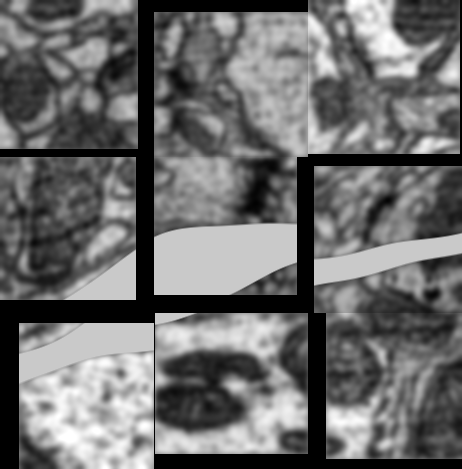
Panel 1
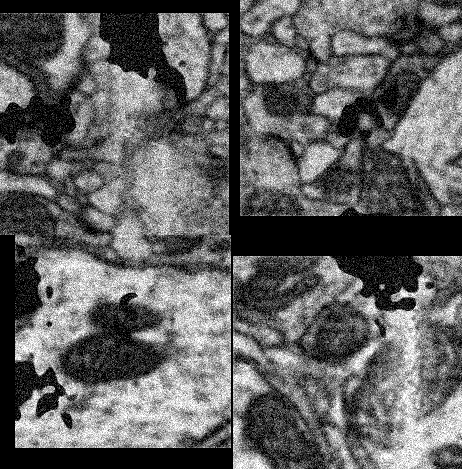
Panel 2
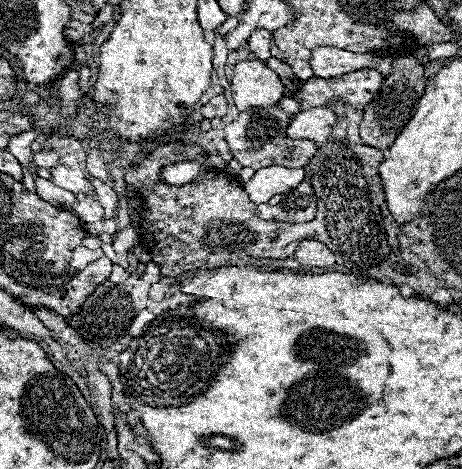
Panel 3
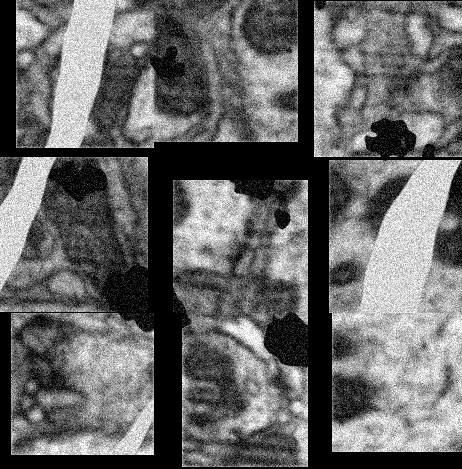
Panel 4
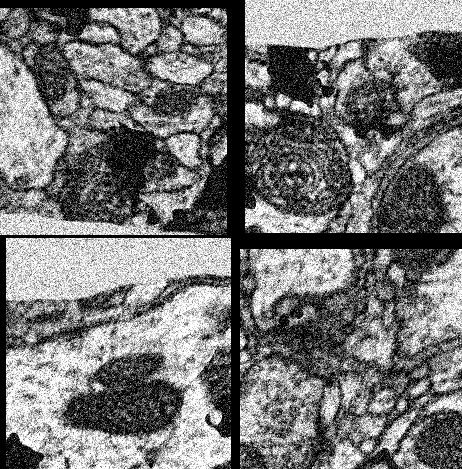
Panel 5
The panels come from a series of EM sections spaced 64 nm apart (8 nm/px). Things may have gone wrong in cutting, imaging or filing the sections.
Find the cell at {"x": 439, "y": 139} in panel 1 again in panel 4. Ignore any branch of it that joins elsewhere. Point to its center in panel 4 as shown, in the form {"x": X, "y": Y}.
{"x": 255, "y": 338}

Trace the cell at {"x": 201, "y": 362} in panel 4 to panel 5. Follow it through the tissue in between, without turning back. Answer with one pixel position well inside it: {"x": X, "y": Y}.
{"x": 445, "y": 468}

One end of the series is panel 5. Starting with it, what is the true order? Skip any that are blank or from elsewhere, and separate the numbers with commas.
5, 2, 3, 1, 4

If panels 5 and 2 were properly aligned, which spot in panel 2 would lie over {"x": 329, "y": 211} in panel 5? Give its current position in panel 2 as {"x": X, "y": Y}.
{"x": 374, "y": 443}

